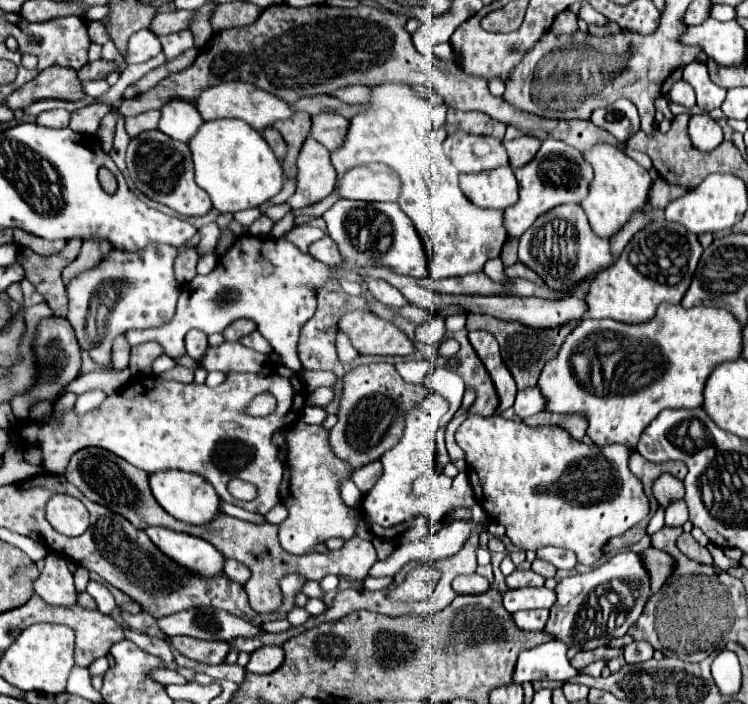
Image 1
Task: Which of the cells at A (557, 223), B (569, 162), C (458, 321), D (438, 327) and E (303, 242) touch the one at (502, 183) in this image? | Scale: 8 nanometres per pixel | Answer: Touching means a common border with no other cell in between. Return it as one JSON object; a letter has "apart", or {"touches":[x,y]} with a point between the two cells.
{"A":"apart","B":{"touches":[517,190]},"C":"apart","D":"apart","E":"apart"}

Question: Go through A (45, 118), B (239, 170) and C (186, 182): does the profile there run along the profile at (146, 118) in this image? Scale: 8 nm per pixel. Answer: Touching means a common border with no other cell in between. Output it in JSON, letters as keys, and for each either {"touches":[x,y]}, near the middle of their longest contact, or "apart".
{"A":"apart","B":"apart","C":{"touches":[142,132]}}

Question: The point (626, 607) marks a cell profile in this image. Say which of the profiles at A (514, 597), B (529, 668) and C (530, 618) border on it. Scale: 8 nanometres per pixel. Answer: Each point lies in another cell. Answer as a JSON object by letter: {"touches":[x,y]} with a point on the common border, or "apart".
{"A":{"touches":[554,600]},"B":{"touches":[563,642]},"C":{"touches":[547,619]}}

